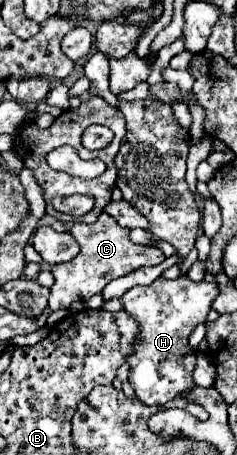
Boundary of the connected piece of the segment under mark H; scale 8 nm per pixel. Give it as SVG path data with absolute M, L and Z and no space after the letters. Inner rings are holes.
M178 276L176 280L158 278L150 286L130 288L120 296L124 310L130 318L136 320L140 332L132 346L132 354L126 356L130 364L128 382L134 386L136 398L148 406L164 406L168 400L182 396L184 390L194 386L192 370L196 364L194 352L188 348L190 332L206 322L208 310L212 308L214 298L218 296L218 286L214 282L192 282L188 276ZM192 358L192 366L184 366L184 360Z

